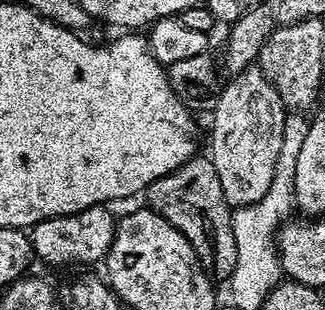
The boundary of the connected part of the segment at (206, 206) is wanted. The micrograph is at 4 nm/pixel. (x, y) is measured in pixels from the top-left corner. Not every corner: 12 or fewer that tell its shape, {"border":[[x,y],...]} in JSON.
{"border":[[209,158],[146,188],[172,226],[194,228],[209,271],[236,270],[232,209]]}

